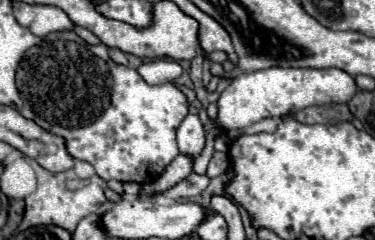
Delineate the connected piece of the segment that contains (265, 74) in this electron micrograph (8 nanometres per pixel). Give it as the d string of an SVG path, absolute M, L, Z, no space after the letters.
M266 68L256 72L246 72L234 78L228 88L220 94L218 106L218 122L226 130L246 128L262 118L278 118L308 106L322 106L332 102L348 102L356 92L356 82L350 74L328 68L328 70L312 70L312 68Z

